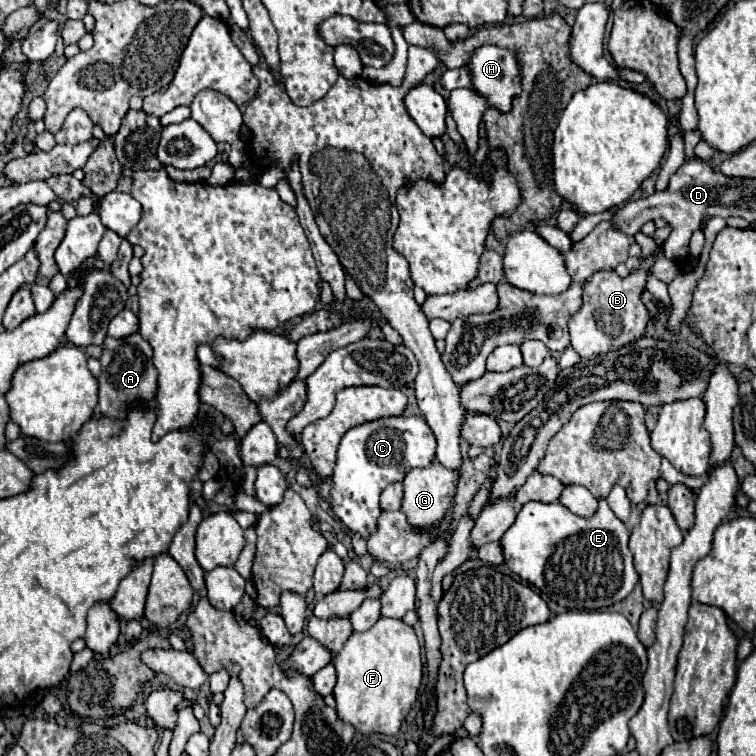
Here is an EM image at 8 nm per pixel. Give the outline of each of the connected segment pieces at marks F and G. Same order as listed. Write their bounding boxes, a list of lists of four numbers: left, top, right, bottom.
[[333,618,421,734],[401,462,459,532]]

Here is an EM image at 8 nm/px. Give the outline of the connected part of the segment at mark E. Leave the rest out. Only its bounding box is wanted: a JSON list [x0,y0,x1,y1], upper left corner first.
[501,500,639,610]

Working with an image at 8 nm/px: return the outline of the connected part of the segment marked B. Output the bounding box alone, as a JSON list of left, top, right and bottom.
[569,232,679,358]

